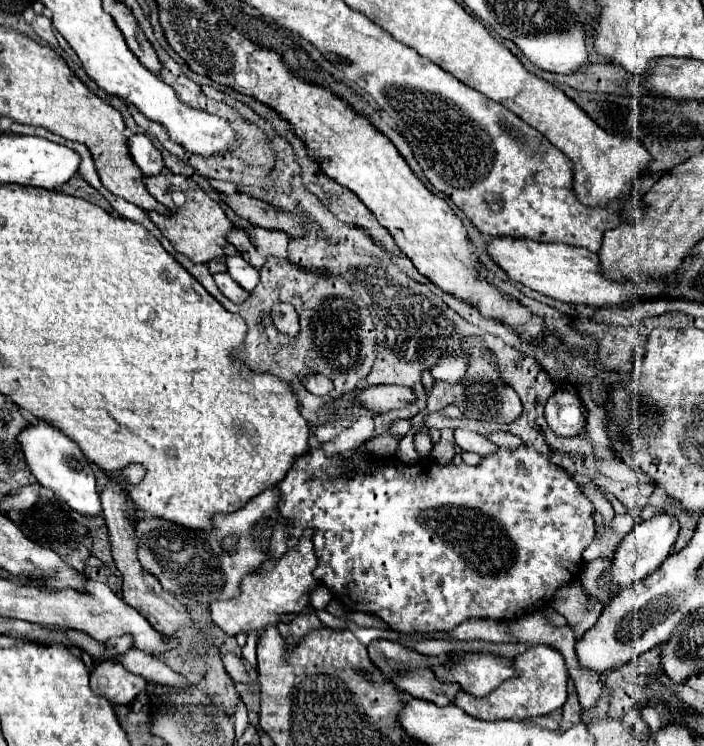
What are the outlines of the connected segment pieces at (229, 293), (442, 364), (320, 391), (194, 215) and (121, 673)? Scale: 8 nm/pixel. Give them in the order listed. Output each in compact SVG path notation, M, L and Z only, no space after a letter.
M223 272L223 274L215 274L213 278L215 278L219 290L221 290L231 302L235 302L235 304L243 304L245 298L249 298L249 292L247 292L245 288L241 288L241 286L239 286L227 272Z
M445 354L439 358L439 362L431 368L431 374L435 380L447 380L447 382L457 382L465 374L465 360L455 354Z
M307 374L303 384L315 396L325 396L325 394L329 394L333 390L333 382L329 378L321 376L321 374Z
M161 172L157 176L143 176L143 182L149 190L149 194L155 196L157 202L169 208L169 216L161 216L155 212L149 212L149 218L155 222L155 226L161 230L161 234L171 242L171 246L185 254L193 262L209 262L213 258L225 258L229 254L239 254L233 244L227 242L227 234L231 230L231 222L221 210L221 206L205 194L197 182L193 182L187 176L173 174L173 172Z
M105 660L91 672L91 690L113 704L129 704L145 688L145 684L145 678L131 674L115 660Z

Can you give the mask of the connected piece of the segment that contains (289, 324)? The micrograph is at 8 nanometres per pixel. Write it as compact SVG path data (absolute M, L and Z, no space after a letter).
M275 304L271 308L271 316L273 316L273 322L275 322L279 332L289 334L289 336L297 336L297 332L299 332L299 316L293 310L291 304Z

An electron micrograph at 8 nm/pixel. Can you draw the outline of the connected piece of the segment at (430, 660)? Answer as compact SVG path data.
M373 640L369 644L369 658L371 662L391 680L397 688L409 692L413 698L421 698L427 702L433 702L437 706L449 706L453 704L453 698L457 696L457 690L461 690L457 684L443 684L435 678L433 668L439 666L439 660L435 656L423 656L415 650L409 650L397 642L389 640Z

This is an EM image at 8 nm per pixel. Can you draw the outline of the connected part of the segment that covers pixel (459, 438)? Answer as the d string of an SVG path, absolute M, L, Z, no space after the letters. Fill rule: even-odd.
M455 430L455 444L461 450L469 450L469 452L477 452L481 456L493 454L497 450L497 446L493 442L489 442L485 436L477 434L477 432L469 432L469 430Z

